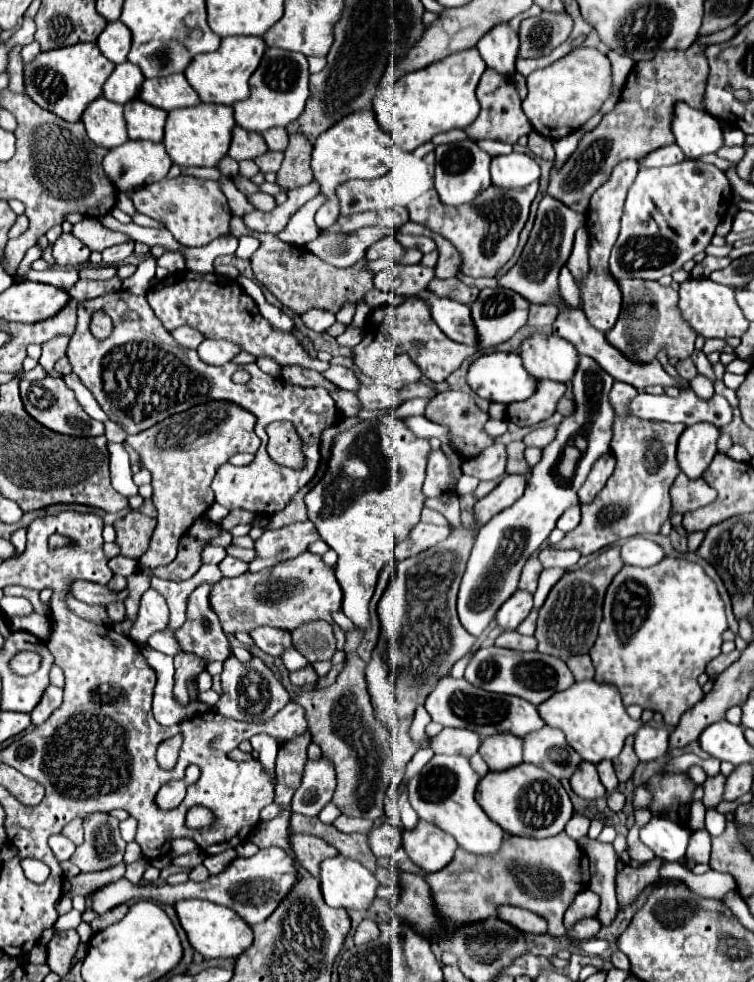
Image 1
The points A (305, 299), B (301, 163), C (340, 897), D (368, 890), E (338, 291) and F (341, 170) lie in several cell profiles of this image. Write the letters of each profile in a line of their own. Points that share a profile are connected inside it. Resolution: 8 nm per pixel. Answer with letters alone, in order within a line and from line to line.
A E
B
C D
F

